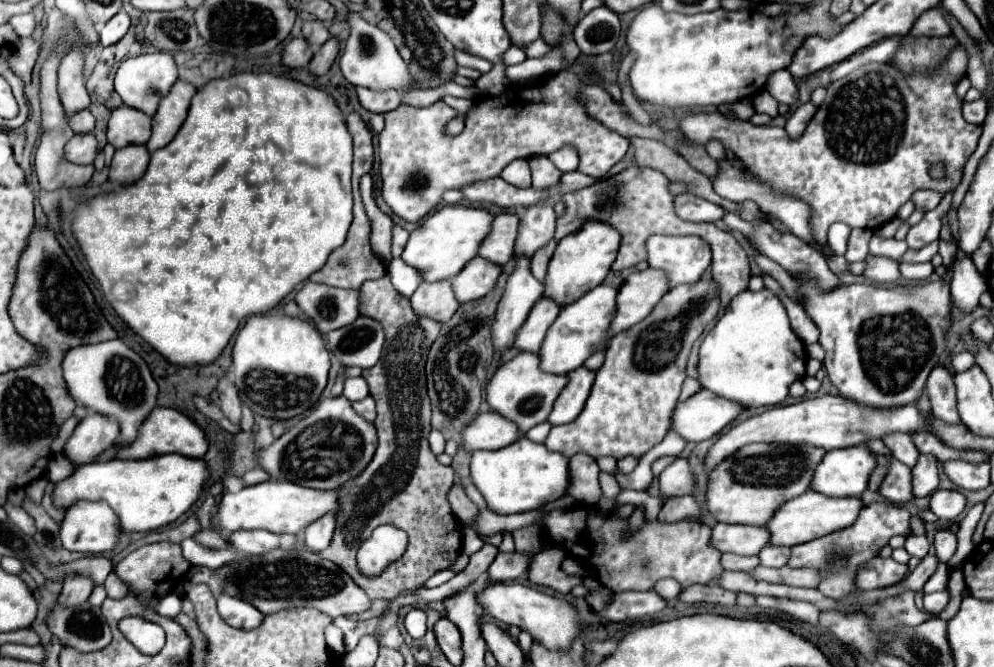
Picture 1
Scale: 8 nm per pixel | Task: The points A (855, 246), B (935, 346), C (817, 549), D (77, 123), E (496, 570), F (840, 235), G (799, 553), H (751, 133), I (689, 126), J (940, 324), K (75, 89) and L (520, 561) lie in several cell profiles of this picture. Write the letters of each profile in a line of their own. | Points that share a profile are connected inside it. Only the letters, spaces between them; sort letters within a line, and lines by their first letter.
A
B J
C G
D
E L
F
H I
K

